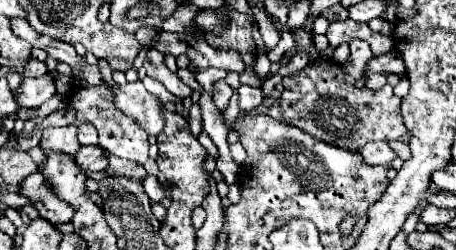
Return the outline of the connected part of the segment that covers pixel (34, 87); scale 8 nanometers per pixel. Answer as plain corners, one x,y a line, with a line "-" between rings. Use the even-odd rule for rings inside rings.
45,74
39,78
25,78
21,86
21,94
17,96
19,106
25,108
39,108
45,100
55,96
57,86
55,86
55,76

